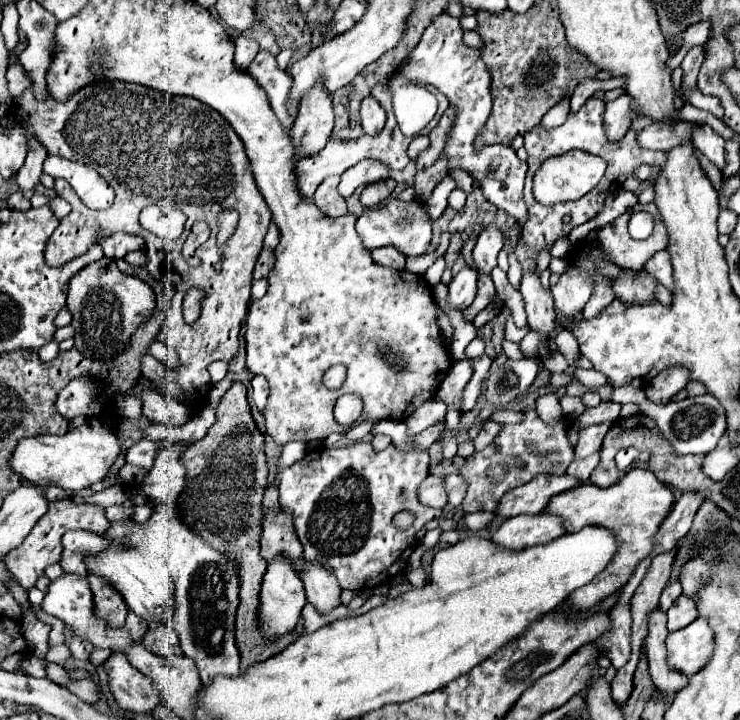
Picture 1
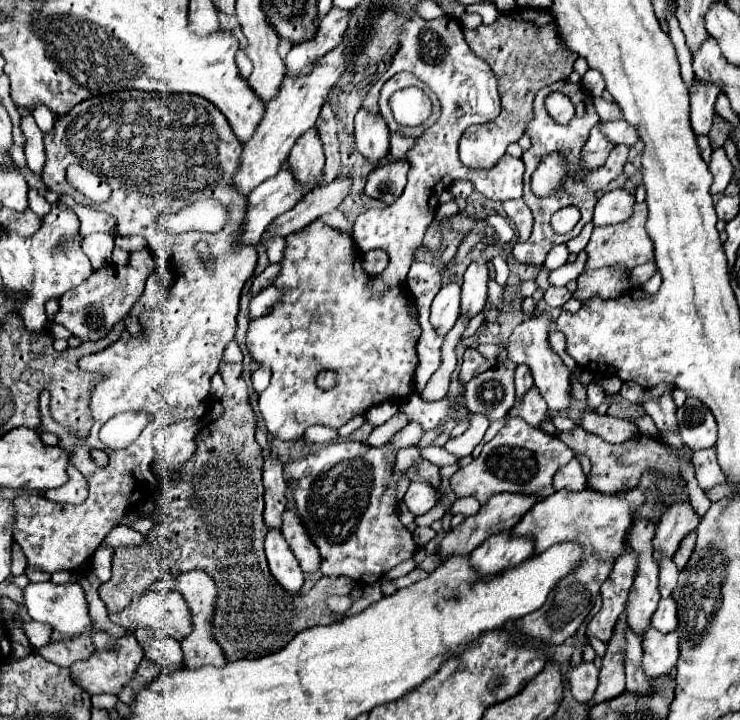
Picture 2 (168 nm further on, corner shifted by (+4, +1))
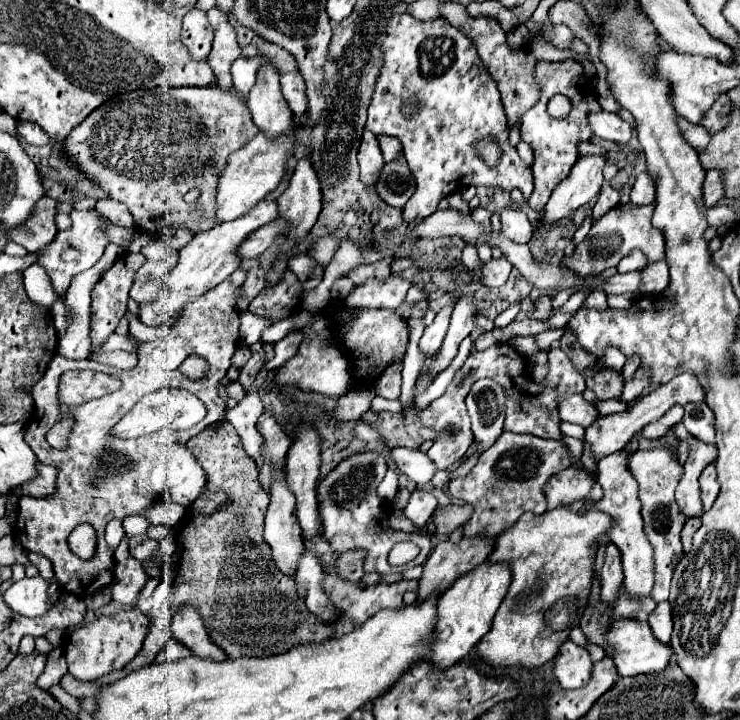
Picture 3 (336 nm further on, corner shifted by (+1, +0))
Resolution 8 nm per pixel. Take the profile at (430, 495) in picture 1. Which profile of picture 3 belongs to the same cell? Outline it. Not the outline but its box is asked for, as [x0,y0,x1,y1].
[405,490,437,526]

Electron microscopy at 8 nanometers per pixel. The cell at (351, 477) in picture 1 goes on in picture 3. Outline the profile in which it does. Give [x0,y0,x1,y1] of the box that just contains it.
[317,452,431,572]

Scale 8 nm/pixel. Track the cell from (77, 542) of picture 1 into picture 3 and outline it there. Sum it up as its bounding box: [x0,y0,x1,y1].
[129,536,157,560]

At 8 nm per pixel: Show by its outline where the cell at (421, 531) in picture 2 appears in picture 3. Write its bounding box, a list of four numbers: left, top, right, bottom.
[433,504,473,534]

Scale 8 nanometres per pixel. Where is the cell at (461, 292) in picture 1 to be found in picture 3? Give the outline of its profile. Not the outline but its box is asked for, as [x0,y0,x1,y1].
[419,306,453,358]

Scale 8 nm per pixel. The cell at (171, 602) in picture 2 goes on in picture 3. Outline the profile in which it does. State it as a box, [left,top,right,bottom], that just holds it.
[173,606,227,660]

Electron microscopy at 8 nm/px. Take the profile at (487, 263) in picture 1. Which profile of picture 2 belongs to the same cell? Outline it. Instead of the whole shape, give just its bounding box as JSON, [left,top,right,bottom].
[462,259,488,317]

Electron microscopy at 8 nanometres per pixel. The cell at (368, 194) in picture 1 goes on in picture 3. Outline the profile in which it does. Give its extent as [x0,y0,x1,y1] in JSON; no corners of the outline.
[375,154,415,208]

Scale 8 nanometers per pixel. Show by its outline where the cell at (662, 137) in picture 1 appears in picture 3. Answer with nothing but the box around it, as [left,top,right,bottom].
[587,110,631,144]

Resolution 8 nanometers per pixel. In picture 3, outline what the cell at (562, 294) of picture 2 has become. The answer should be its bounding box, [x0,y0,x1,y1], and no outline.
[529,296,551,322]

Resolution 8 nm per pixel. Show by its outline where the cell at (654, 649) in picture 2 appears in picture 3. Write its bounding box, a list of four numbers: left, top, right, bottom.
[607,618,671,676]

